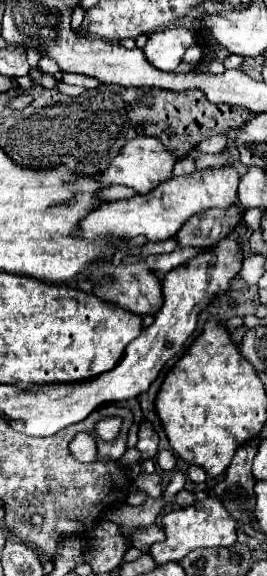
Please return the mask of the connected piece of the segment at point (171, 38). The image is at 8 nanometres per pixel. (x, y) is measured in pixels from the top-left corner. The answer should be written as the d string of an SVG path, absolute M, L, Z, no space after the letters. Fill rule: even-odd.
M168 27L152 33L144 45L144 55L156 69L176 69L184 51L196 43L194 31L184 27Z

